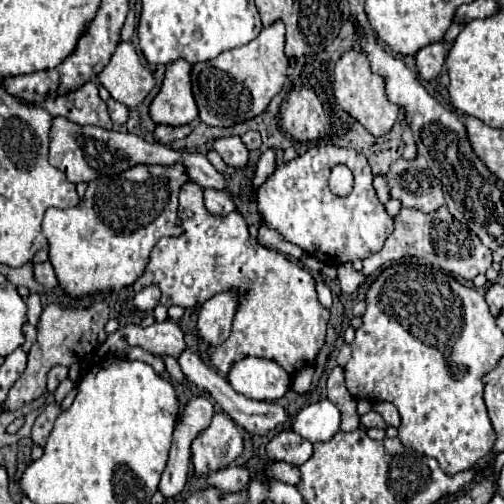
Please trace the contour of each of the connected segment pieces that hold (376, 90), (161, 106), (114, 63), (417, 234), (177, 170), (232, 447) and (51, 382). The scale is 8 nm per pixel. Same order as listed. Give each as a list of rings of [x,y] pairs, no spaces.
[[[347,51],[339,63],[335,65],[335,99],[337,103],[353,117],[357,119],[373,137],[383,137],[391,131],[391,127],[399,121],[399,109],[397,105],[389,103],[385,95],[385,83],[379,75],[373,75],[369,71],[369,61],[363,53]]]
[[[185,59],[171,63],[165,71],[161,91],[151,103],[151,119],[159,125],[187,125],[197,119],[197,105],[191,91],[193,65]]]
[[[119,43],[109,65],[97,75],[111,97],[127,109],[137,109],[155,87],[153,73],[141,63],[131,43]]]
[[[439,207],[433,213],[423,213],[417,209],[399,211],[399,215],[395,217],[395,229],[385,241],[385,247],[381,249],[381,267],[387,267],[389,263],[405,257],[415,257],[425,265],[439,267],[447,275],[465,281],[473,281],[477,275],[487,273],[487,269],[493,263],[491,251],[481,243],[481,239],[475,233],[469,231],[469,227],[453,219],[447,207]]]
[[[183,163],[173,165],[135,165],[119,175],[95,179],[87,185],[85,197],[71,209],[49,209],[43,219],[43,235],[49,241],[49,261],[55,269],[61,289],[71,297],[83,297],[101,291],[119,291],[133,285],[149,263],[149,255],[161,237],[183,235],[179,219],[179,191],[189,181]]]
[[[219,411],[213,415],[211,425],[203,429],[191,443],[191,461],[195,473],[209,475],[221,467],[227,467],[243,451],[243,437],[233,419]]]
[[[55,365],[55,367],[49,371],[49,377],[47,377],[47,391],[49,391],[49,393],[53,393],[63,379],[67,379],[67,371],[69,371],[69,369],[63,367],[63,365]]]

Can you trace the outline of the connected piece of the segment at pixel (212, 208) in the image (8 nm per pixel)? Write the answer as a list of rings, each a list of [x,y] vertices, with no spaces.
[[[203,191],[203,199],[205,199],[205,209],[217,217],[225,217],[235,209],[233,199],[225,191]]]

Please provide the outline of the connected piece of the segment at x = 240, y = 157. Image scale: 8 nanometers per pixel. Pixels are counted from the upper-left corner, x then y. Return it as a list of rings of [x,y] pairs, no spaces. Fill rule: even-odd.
[[[227,137],[227,139],[217,139],[215,141],[215,151],[223,157],[223,161],[229,167],[235,169],[245,169],[249,165],[249,149],[241,141],[241,137]]]

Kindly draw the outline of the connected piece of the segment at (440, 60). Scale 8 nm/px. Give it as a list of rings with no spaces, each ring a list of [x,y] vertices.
[[[431,43],[427,47],[423,47],[417,55],[417,69],[419,69],[419,77],[425,81],[435,79],[441,73],[441,67],[445,63],[445,43]]]

